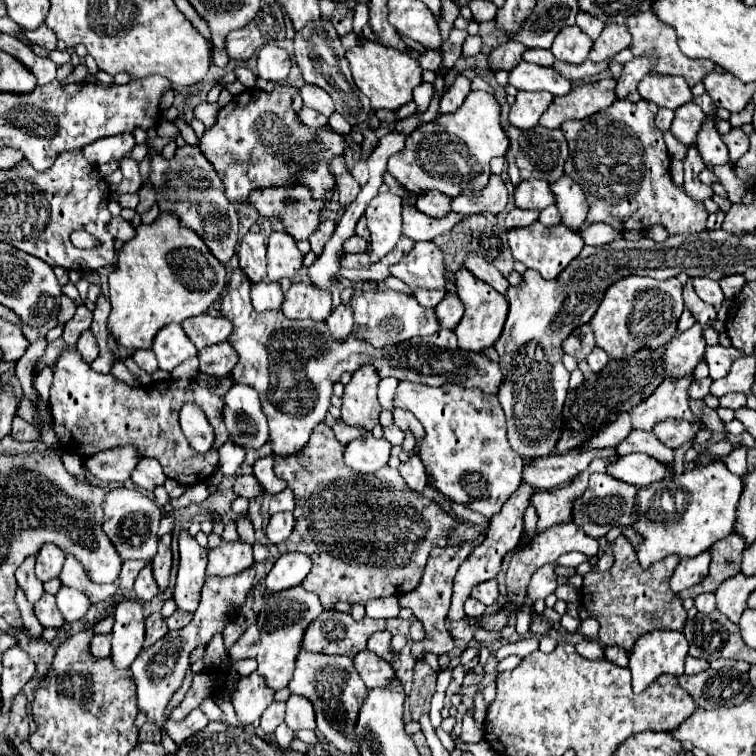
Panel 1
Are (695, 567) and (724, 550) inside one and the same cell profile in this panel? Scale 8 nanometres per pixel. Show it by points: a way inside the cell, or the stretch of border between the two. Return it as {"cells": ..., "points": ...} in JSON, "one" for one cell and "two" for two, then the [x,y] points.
{"cells":"two","points":[[678,593],[686,588],[695,586],[708,575],[712,561],[712,555],[709,550]]}

